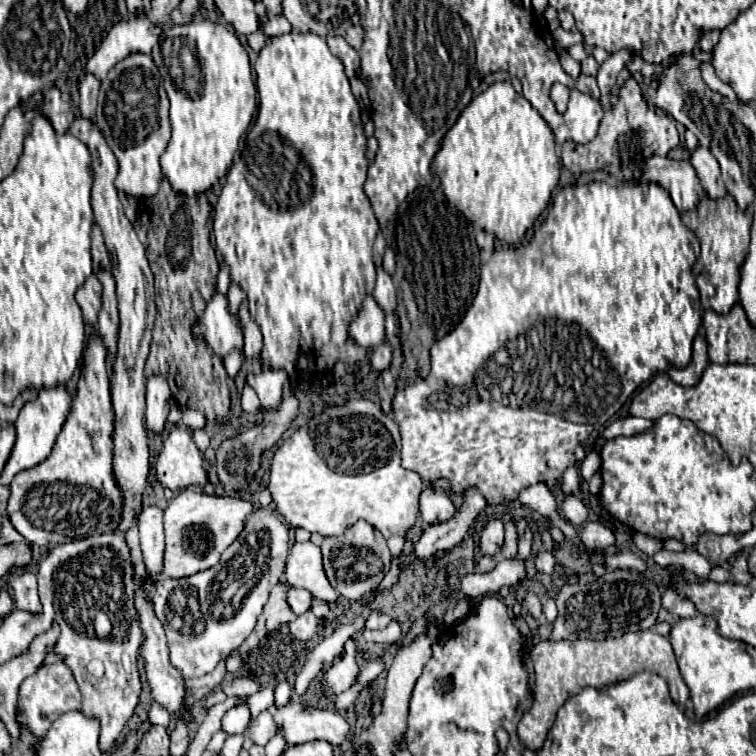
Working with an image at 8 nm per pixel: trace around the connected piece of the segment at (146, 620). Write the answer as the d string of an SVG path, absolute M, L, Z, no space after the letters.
M146 580L144 588L142 590L136 590L136 604L138 604L138 612L140 612L140 628L146 632L146 640L142 644L142 658L146 662L146 676L148 676L148 684L152 688L152 696L156 702L160 702L168 712L170 716L178 716L180 708L184 706L184 696L186 696L186 688L184 688L184 678L182 674L170 664L168 660L168 646L166 646L166 636L164 636L164 630L162 630L162 624L158 622L158 618L154 616L154 612L150 610L146 598L144 598L144 592L150 592L152 590L152 584L150 580Z

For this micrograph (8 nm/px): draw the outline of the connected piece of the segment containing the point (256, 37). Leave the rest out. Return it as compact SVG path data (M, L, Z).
M256 32L256 34L250 34L250 36L246 36L246 42L248 42L248 46L252 48L252 50L260 50L260 48L264 48L266 46L266 42L268 42L270 38L266 36L266 34L262 34L262 32Z

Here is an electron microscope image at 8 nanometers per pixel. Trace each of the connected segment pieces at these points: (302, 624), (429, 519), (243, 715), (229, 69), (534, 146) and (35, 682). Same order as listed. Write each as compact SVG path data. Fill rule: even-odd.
M306 610L302 616L298 616L294 622L288 624L290 626L290 634L298 640L310 640L316 636L318 632L318 616L312 610Z
M424 486L420 494L420 516L426 526L430 524L440 524L452 518L456 512L452 500L448 498L446 492L438 492L434 486Z
M240 704L228 710L222 718L222 730L226 734L242 734L250 722L250 710L246 704Z
M195 16L192 38L196 42L196 56L204 74L202 88L196 98L178 90L172 80L166 84L170 98L170 122L172 138L164 150L160 164L164 176L174 184L176 192L200 194L218 184L232 164L234 152L242 134L246 134L252 114L256 110L256 84L252 80L252 68L248 52L238 36L224 24Z
M494 82L486 92L472 98L472 102L462 110L462 116L456 120L454 128L450 128L446 134L446 140L434 158L434 170L440 176L446 198L474 226L482 226L510 244L520 242L526 230L532 228L534 220L546 210L552 192L558 186L560 168L554 132L530 106L530 102L514 92L510 82Z
M56 662L50 666L42 666L38 668L38 672L30 678L26 678L20 686L18 692L18 708L22 710L22 714L18 716L18 722L24 722L36 736L38 740L46 734L46 728L50 728L50 724L60 716L66 714L70 710L80 710L80 690L78 684L70 672L70 668L66 668L66 664Z

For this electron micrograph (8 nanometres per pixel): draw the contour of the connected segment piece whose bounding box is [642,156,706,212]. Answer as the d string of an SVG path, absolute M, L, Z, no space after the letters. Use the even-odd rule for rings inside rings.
M654 156L654 160L646 164L646 176L642 176L642 180L664 186L680 212L694 210L706 196L696 170L686 160Z

